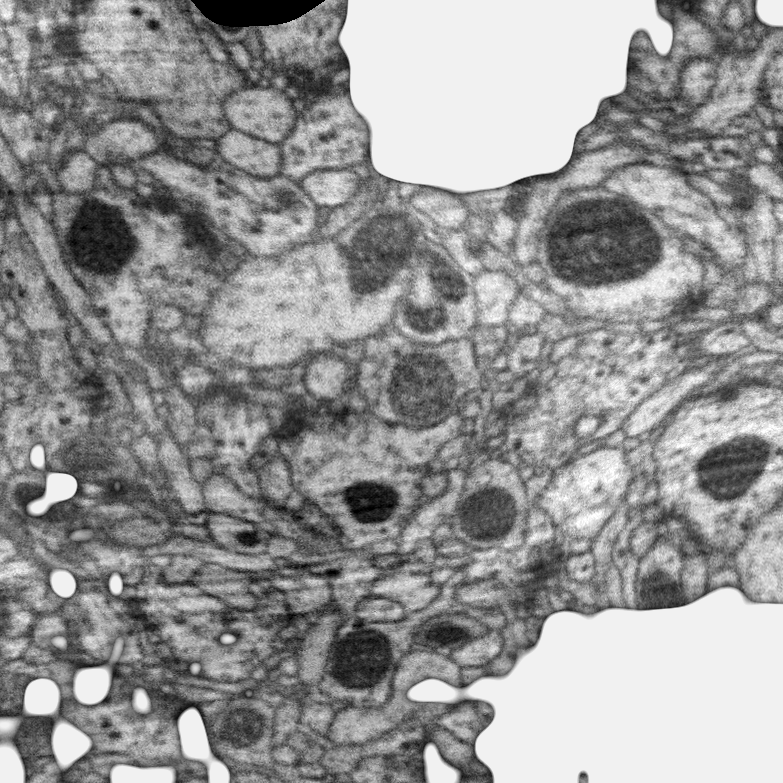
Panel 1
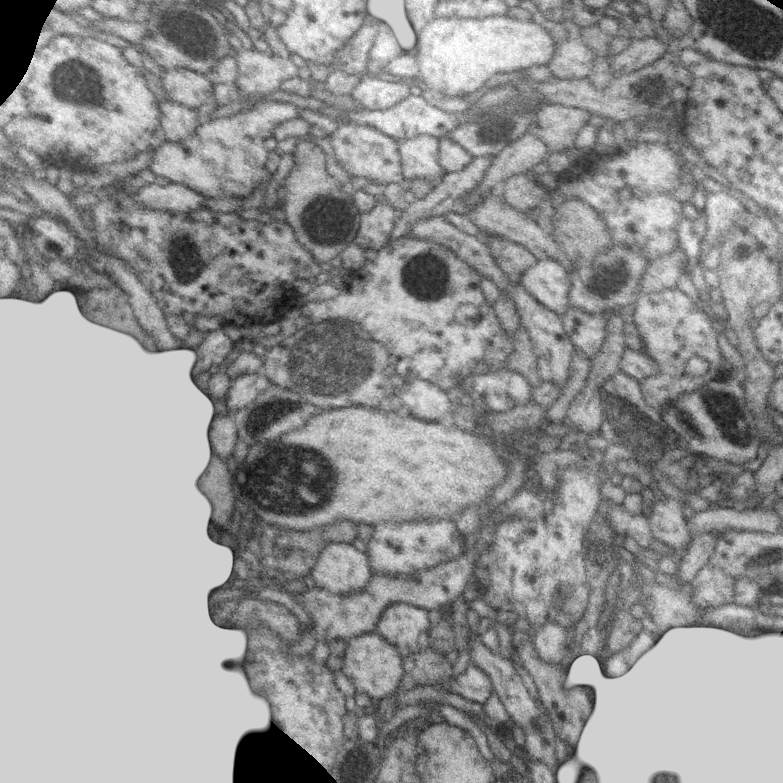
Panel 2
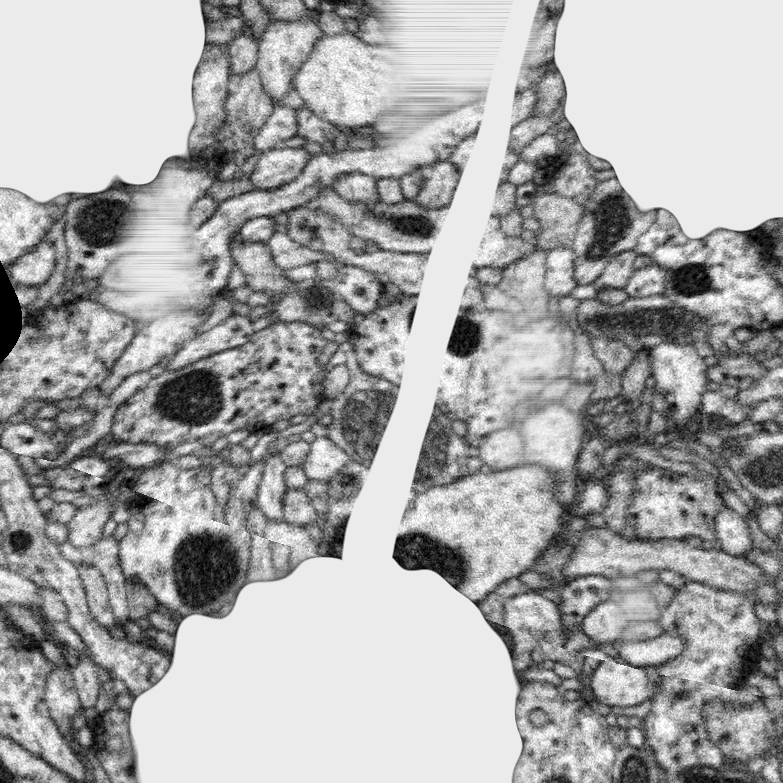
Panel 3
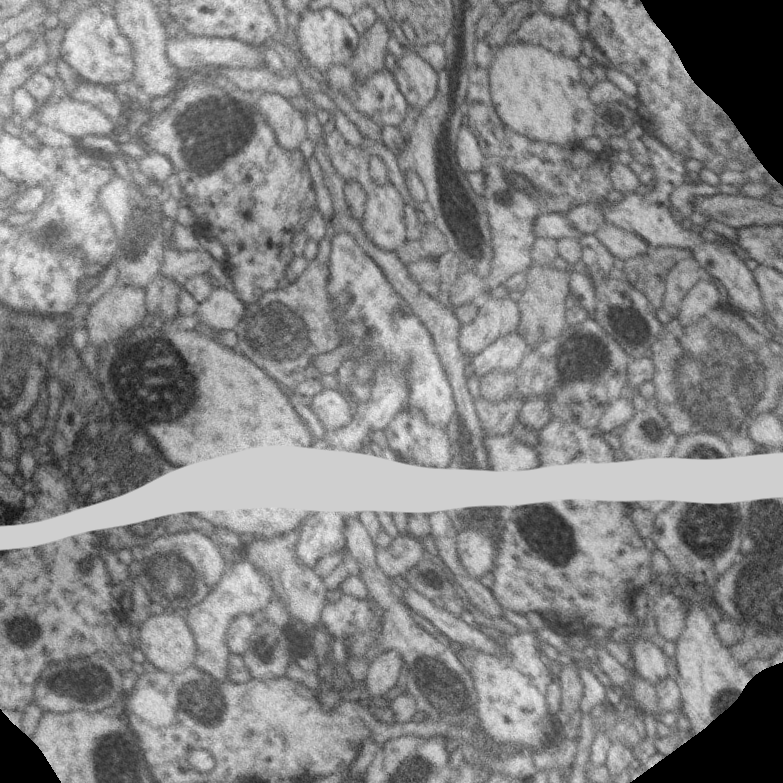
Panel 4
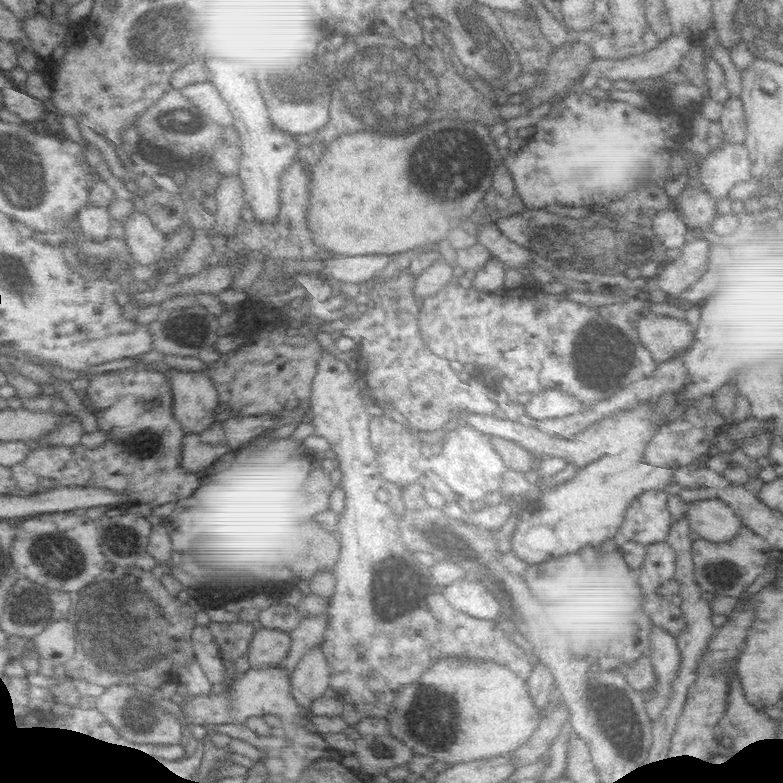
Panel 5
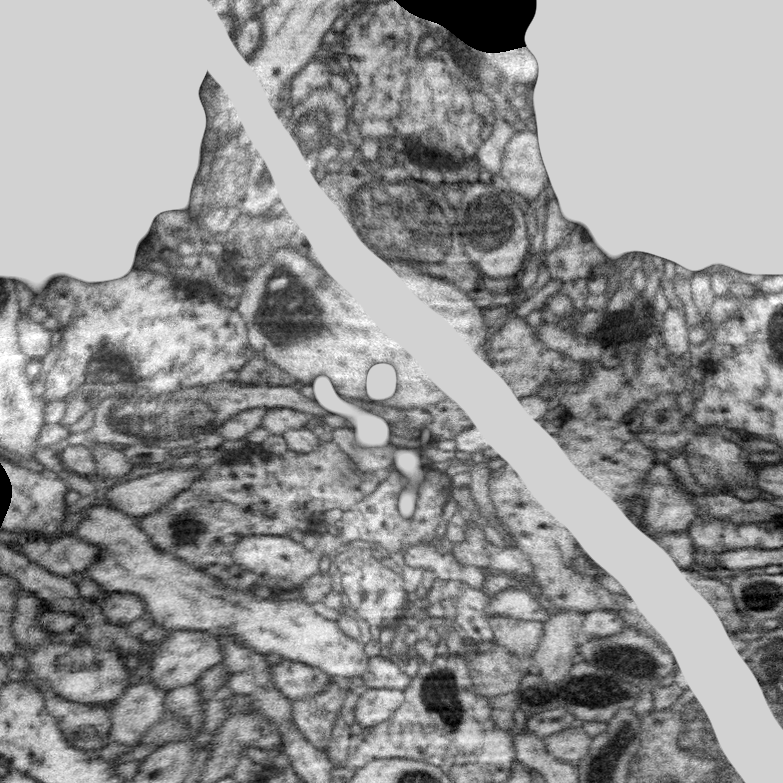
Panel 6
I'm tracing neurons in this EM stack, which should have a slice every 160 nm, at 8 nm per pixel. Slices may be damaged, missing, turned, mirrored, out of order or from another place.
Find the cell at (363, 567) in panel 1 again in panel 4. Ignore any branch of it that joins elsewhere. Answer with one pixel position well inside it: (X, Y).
(583, 219)

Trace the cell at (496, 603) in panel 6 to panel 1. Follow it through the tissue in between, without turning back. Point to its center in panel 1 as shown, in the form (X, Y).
(235, 535)

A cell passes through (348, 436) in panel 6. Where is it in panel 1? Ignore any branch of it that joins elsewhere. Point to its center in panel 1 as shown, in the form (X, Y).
(495, 292)

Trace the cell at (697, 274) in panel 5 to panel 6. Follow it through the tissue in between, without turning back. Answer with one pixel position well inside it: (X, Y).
(110, 463)

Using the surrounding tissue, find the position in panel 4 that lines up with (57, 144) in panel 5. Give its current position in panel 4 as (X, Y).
(356, 768)

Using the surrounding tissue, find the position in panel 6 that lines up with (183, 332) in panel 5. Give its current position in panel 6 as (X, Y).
(673, 409)

